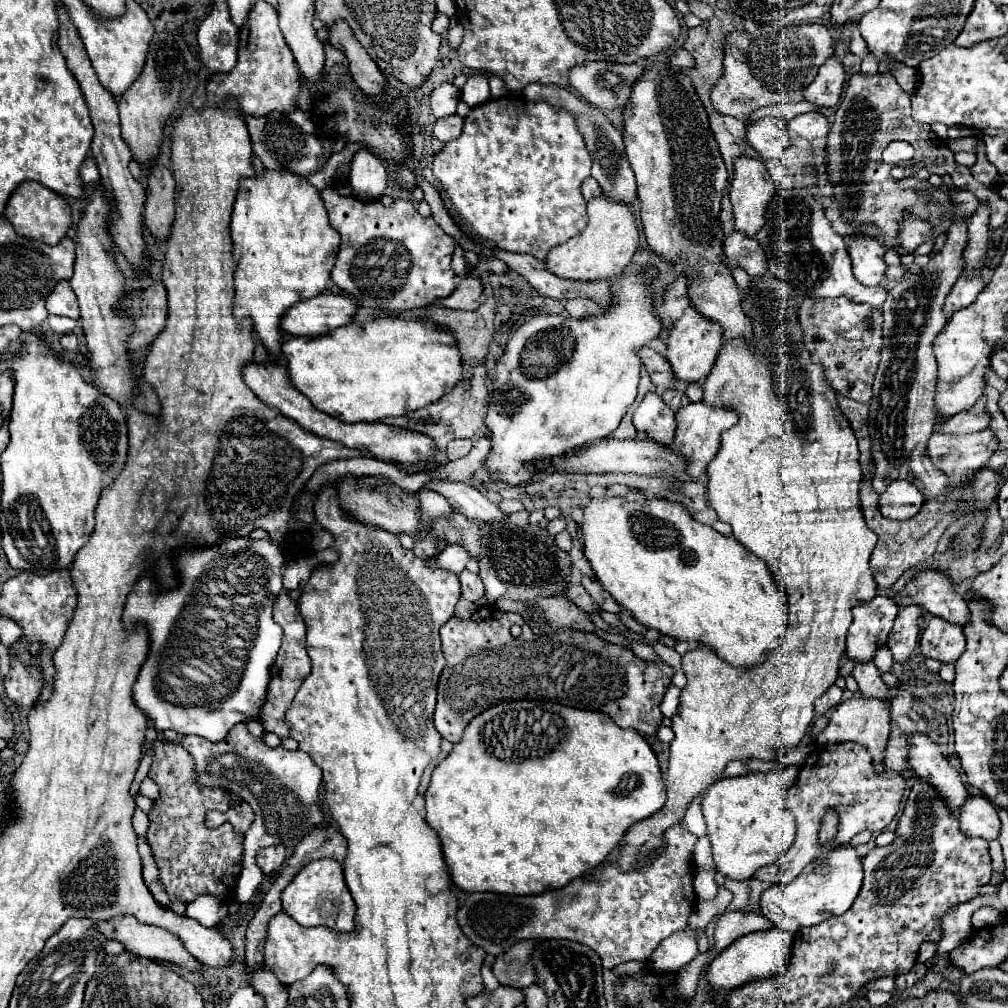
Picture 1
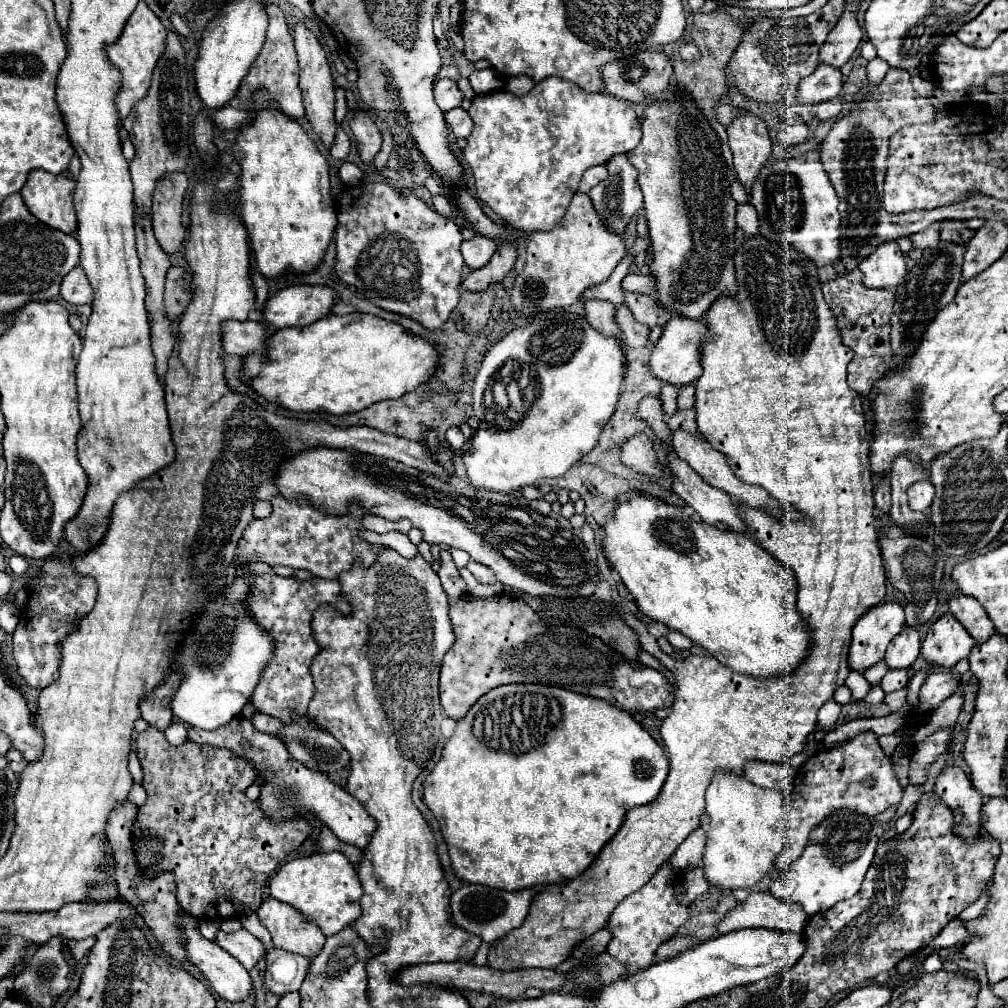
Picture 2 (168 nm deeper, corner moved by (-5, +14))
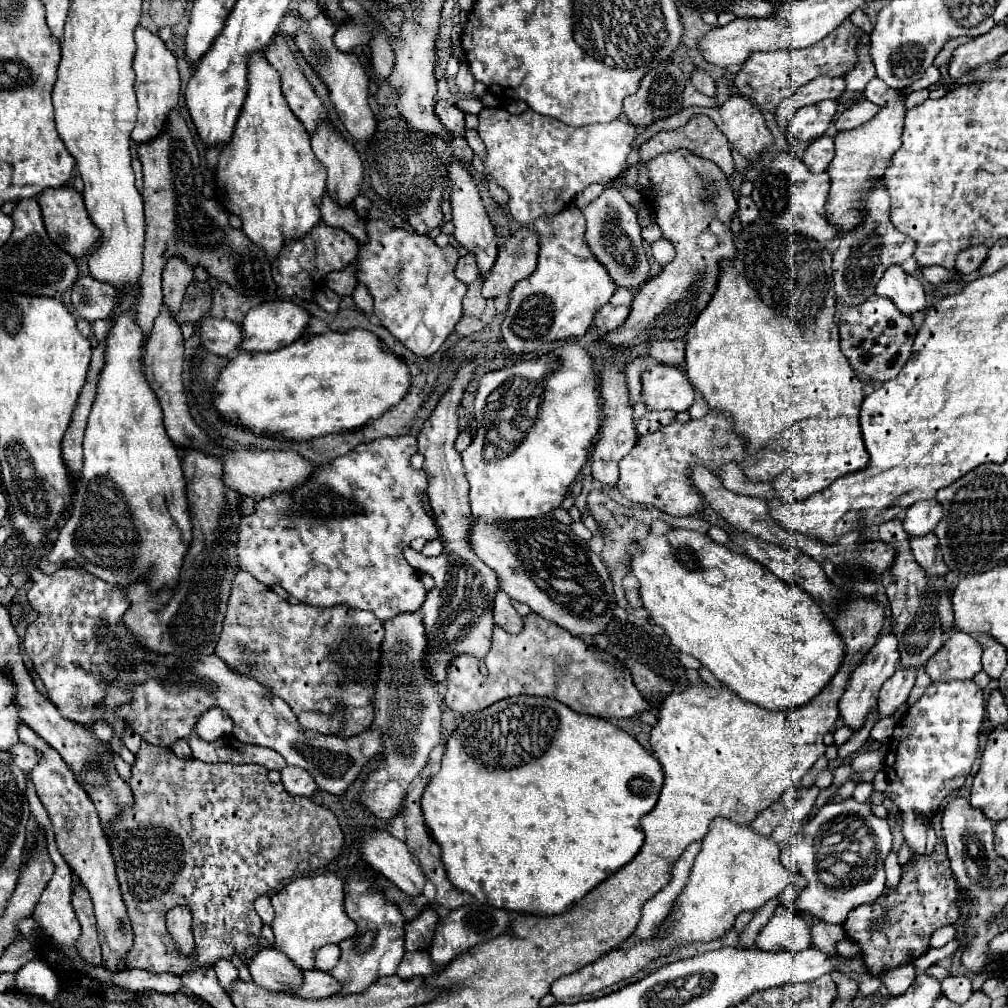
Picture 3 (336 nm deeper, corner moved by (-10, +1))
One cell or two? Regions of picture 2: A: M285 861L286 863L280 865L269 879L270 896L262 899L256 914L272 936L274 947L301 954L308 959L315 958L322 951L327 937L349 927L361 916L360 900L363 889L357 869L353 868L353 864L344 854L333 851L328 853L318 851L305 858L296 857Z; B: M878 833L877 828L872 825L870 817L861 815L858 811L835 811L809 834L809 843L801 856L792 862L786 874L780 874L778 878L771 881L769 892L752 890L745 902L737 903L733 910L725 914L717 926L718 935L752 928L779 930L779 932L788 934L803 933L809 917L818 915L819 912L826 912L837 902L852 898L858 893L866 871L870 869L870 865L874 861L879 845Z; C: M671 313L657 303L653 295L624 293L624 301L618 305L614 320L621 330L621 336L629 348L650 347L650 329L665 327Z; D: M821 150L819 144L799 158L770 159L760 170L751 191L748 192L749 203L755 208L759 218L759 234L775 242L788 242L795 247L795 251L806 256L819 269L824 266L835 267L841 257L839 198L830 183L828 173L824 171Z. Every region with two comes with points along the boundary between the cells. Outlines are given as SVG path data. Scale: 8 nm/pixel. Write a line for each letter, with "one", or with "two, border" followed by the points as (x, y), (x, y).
A: two, border (269, 897), (278, 899), (293, 907), (327, 936)
B: two, border (768, 892), (781, 899), (794, 901), (808, 917)
C: two, border (623, 303), (636, 319), (650, 328)
D: one

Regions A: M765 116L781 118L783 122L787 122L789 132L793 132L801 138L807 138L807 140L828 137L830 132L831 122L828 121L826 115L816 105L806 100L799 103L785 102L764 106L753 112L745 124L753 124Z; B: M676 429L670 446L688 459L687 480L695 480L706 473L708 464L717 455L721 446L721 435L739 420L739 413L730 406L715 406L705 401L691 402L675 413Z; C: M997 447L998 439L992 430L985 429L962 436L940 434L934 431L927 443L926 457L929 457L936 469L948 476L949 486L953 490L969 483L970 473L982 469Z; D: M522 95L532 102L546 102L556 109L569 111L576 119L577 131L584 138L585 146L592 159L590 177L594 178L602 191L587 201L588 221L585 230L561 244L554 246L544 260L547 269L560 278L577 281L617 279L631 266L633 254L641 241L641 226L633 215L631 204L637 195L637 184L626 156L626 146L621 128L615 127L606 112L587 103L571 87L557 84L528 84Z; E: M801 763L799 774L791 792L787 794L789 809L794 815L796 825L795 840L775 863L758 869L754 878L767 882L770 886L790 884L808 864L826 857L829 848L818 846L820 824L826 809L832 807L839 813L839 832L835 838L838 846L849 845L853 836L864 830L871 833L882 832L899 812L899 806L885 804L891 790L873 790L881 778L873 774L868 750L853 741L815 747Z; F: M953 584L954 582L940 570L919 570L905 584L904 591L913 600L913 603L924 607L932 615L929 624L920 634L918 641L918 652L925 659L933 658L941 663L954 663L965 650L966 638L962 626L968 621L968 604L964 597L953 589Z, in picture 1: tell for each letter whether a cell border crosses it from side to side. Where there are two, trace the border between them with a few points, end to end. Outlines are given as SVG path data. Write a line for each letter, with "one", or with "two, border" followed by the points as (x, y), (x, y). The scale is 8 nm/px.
A: two, border (821, 110), (800, 113), (786, 121)
B: one
C: one
D: two, border (601, 191), (609, 198), (624, 201), (630, 205)
E: one
F: two, border (932, 616), (937, 615), (961, 627)

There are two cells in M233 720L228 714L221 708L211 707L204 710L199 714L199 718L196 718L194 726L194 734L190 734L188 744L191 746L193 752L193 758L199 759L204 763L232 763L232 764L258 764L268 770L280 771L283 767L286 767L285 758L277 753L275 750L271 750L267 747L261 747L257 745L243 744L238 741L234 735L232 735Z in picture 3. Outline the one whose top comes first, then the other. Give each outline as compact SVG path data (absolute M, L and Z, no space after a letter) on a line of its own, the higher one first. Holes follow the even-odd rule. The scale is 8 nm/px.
M211 707L199 714L193 731L201 740L211 742L232 734L232 727L233 720L223 709Z
M190 734L188 740L193 758L204 763L258 764L268 770L280 771L286 767L285 758L267 747L243 744L232 734L216 741L201 740L197 734Z

